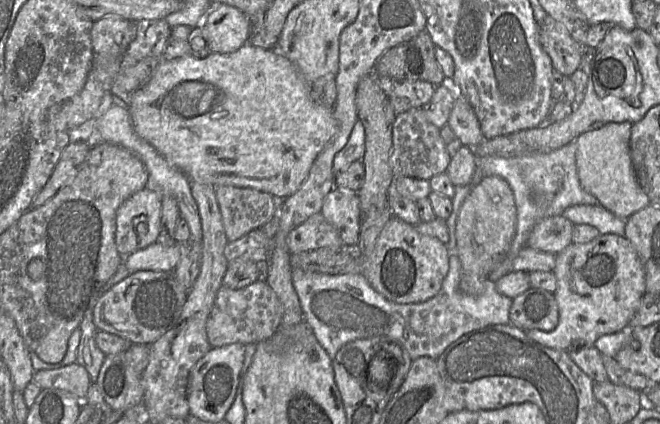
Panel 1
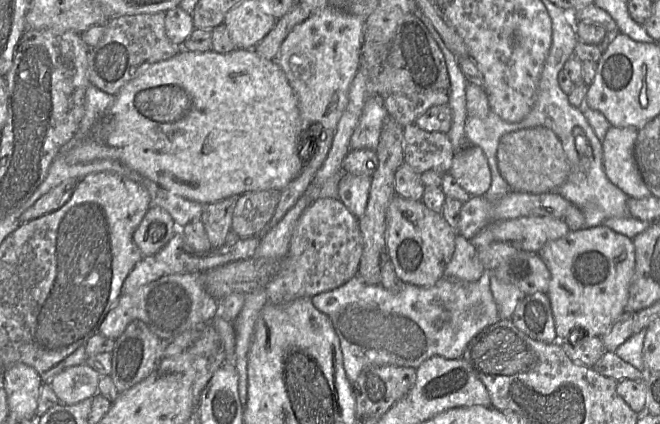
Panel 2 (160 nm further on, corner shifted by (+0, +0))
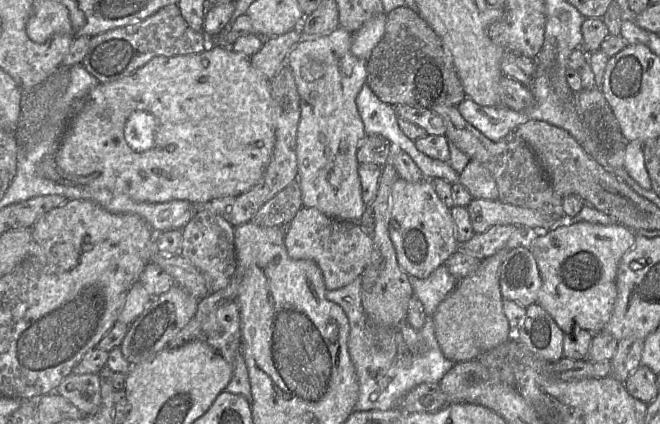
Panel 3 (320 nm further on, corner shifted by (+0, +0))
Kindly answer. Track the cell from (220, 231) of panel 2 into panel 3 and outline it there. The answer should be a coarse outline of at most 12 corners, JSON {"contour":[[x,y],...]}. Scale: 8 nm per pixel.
{"contour":[[288,64],[270,81],[275,145],[259,182],[208,203],[233,227],[297,180],[299,94]]}

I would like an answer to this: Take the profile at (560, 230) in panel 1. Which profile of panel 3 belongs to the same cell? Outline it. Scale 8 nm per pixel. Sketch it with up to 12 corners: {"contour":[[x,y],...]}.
{"contour":[[495,225],[458,250],[483,260],[503,249],[518,227]]}

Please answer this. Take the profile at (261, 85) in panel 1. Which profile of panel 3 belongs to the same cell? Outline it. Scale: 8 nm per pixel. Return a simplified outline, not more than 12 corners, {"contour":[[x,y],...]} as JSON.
{"contour":[[209,44],[77,99],[36,173],[208,205],[271,160],[270,81]]}

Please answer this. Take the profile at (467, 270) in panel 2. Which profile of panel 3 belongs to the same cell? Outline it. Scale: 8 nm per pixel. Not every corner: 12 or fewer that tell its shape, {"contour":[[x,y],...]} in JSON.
{"contour":[[445,265],[410,277],[414,296],[431,317],[459,281]]}

